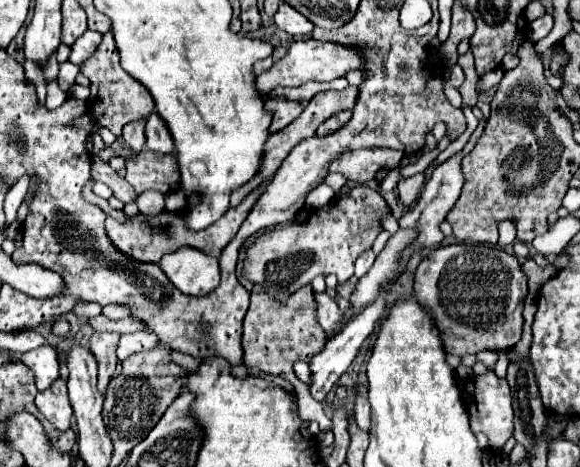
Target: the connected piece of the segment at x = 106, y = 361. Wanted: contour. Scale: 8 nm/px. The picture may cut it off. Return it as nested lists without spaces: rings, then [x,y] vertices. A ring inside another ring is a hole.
[[[93,333],[89,339],[89,349],[95,355],[99,363],[99,391],[105,393],[107,383],[117,367],[117,343],[119,343],[119,333]]]

